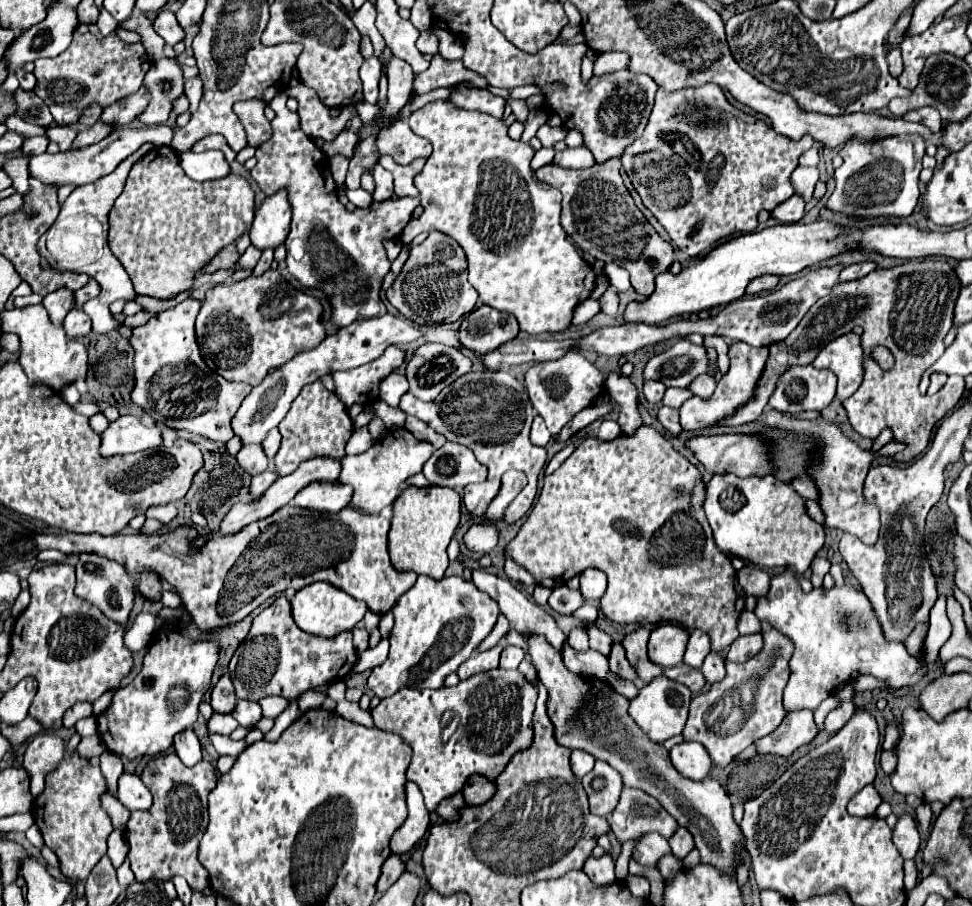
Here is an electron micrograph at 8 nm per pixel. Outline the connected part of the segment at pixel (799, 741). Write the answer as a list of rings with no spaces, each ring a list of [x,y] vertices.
[[[800,709],[792,711],[784,723],[772,735],[756,741],[756,753],[760,755],[792,755],[798,747],[810,743],[816,737],[818,729],[814,725],[812,711]]]

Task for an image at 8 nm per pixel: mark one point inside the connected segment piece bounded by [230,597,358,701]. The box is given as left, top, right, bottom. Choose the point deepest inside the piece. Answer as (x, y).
(277, 658)

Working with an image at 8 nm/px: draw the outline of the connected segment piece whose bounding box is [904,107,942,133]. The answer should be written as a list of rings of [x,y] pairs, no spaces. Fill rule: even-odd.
[[[920,107],[920,109],[914,109],[914,111],[908,111],[904,115],[906,121],[916,121],[916,123],[924,123],[928,129],[932,129],[932,133],[940,131],[942,129],[942,121],[940,121],[940,115],[934,107]]]

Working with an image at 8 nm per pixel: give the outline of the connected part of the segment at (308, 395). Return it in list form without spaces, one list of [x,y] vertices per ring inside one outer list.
[[[320,381],[304,385],[300,395],[292,401],[288,415],[278,425],[282,433],[282,449],[278,449],[274,457],[274,469],[278,477],[292,473],[302,461],[314,459],[320,455],[344,457],[344,447],[354,433],[354,423],[348,417],[344,403],[330,393]]]

